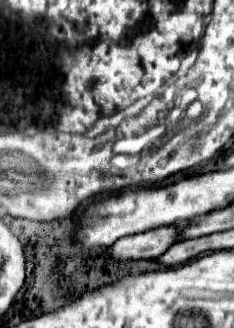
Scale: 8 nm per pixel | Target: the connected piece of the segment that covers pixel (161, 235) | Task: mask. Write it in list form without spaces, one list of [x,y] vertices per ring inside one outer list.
[[[163,226],[119,238],[107,252],[113,260],[153,260],[159,258],[171,244],[175,244],[175,226]]]

